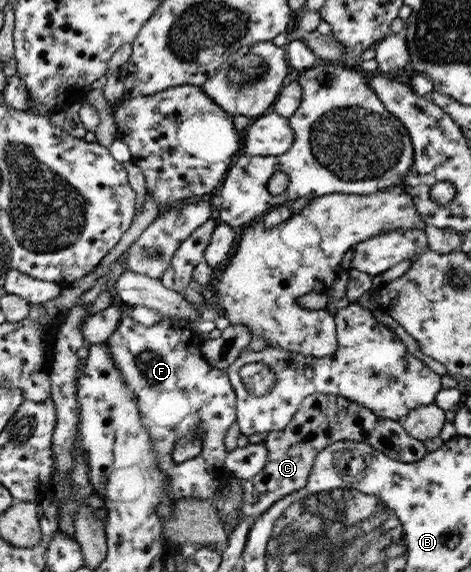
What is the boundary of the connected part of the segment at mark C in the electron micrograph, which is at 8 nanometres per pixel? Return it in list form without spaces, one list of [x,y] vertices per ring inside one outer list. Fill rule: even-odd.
[[[321,393],[309,395],[283,431],[271,431],[266,434],[263,440],[264,446],[269,450],[266,464],[255,477],[243,483],[241,514],[245,517],[259,518],[281,498],[305,488],[315,458],[329,444],[339,442],[343,438],[351,442],[365,442],[379,450],[379,453],[405,463],[422,460],[428,454],[423,441],[409,436],[398,421],[381,418],[372,409],[343,396]]]

